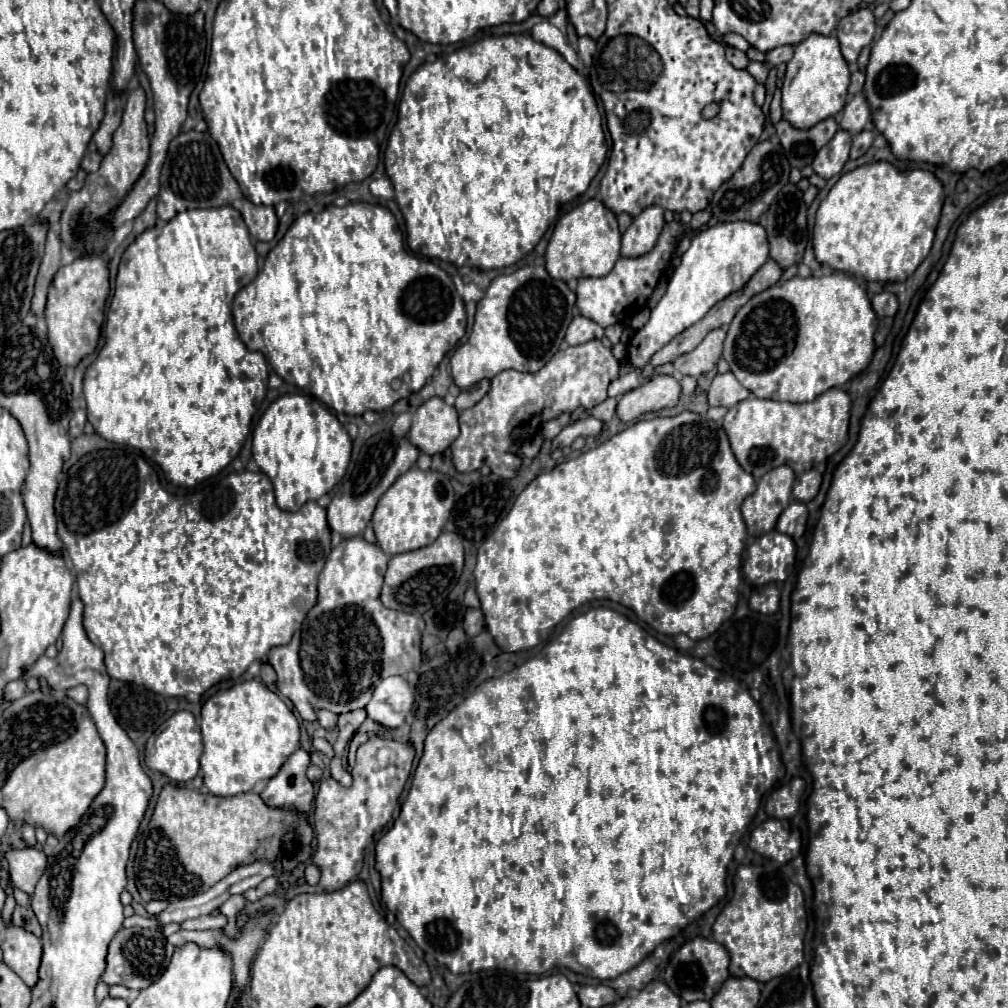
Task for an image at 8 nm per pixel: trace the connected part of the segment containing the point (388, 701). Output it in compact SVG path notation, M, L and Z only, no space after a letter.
M388 677L376 687L370 703L366 705L366 713L374 723L386 729L398 729L400 725L404 725L412 703L414 691L408 687L406 679Z

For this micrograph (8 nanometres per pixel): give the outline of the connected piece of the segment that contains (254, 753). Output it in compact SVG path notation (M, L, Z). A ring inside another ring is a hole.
M260 681L236 683L232 689L220 691L214 697L210 697L202 705L200 727L204 737L204 753L200 757L200 775L208 791L216 797L234 797L234 795L252 791L258 781L272 779L280 771L280 767L286 763L288 755L292 755L300 747L298 719L288 709L288 705Z

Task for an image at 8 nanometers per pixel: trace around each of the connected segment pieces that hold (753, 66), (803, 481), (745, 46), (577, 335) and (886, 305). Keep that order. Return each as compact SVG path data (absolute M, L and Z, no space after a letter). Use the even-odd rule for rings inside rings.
M750 63L746 67L746 71L756 79L756 83L764 83L766 77L768 77L768 69L762 65L762 63Z
M816 469L802 473L802 475L796 479L794 489L792 489L794 499L800 501L800 503L812 501L812 499L816 497L818 489L820 489L820 483L822 483L822 475L820 475Z
M729 33L722 37L723 42L726 45L739 49L746 52L751 46L741 35L735 33Z
M576 315L566 331L566 341L568 341L568 345L580 345L580 343L588 343L592 339L602 339L602 335L604 335L604 329L598 323L594 323L588 317Z
M878 293L872 297L872 307L878 317L894 317L898 311L898 301L896 295L892 293Z

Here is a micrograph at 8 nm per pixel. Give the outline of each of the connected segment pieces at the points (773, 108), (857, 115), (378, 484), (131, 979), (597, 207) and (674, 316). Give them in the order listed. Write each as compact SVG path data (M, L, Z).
M774 94L772 103L770 103L770 123L772 125L776 125L782 119L781 97L782 94Z
M856 95L846 107L844 107L844 113L842 113L842 121L840 121L840 129L856 135L864 129L866 121L870 119L870 109L868 109L868 103L864 99L864 95Z
M382 431L374 437L370 437L356 463L354 469L348 473L348 477L340 483L340 489L334 493L332 503L328 505L328 525L334 533L338 533L342 539L350 539L350 537L358 537L364 533L366 525L372 519L372 513L376 509L378 499L386 493L386 489L416 463L418 459L418 449L414 445L410 445L410 441L406 437L392 437L388 431Z
M132 927L132 929L120 929L116 937L112 939L108 947L108 957L106 957L106 971L102 975L102 981L106 985L124 985L128 989L144 989L152 985L160 975L166 971L172 955L174 955L174 945L166 941L162 931L158 929L142 929L142 927Z
M590 199L586 203L570 209L554 227L546 249L546 271L552 279L570 281L582 277L604 277L612 271L616 259L620 257L620 231L616 215L606 209L600 201Z
M736 221L718 223L700 231L676 267L664 297L652 309L648 323L638 329L628 341L628 361L632 367L644 367L650 357L662 349L676 335L700 321L718 301L738 291L748 283L748 279L768 261L768 241L766 231L758 223Z

